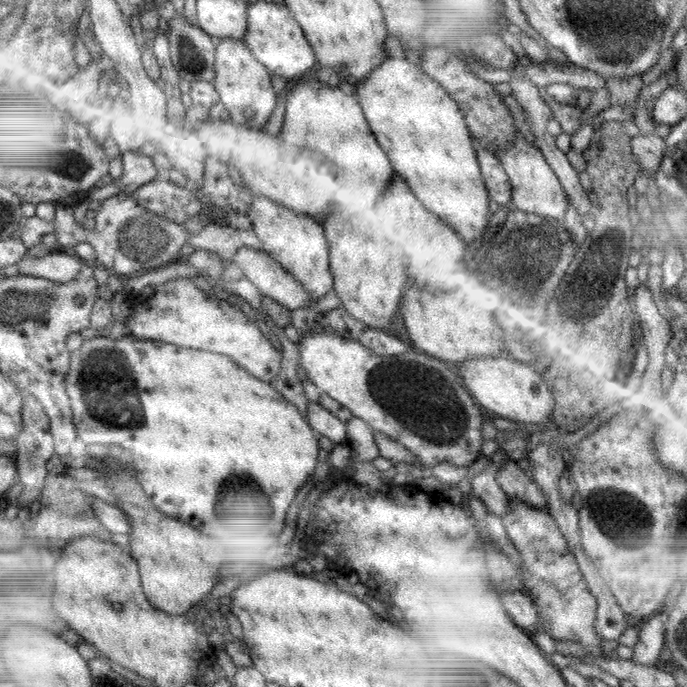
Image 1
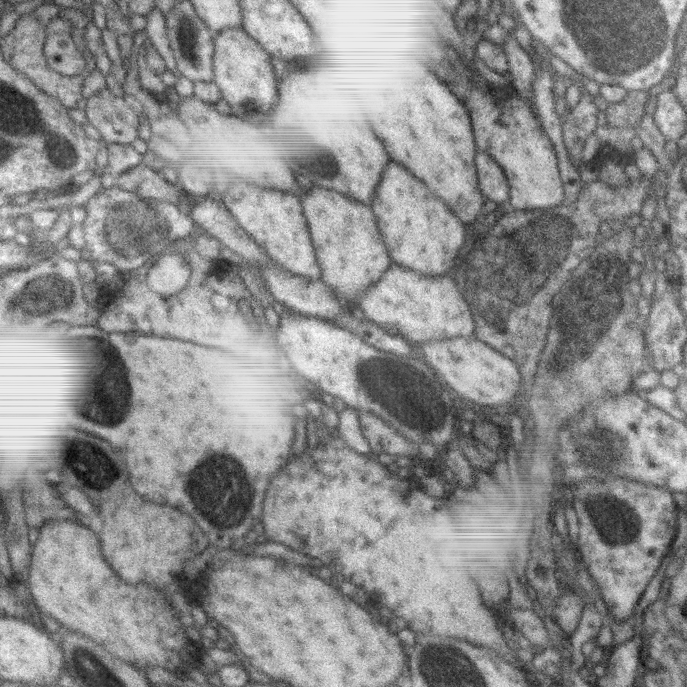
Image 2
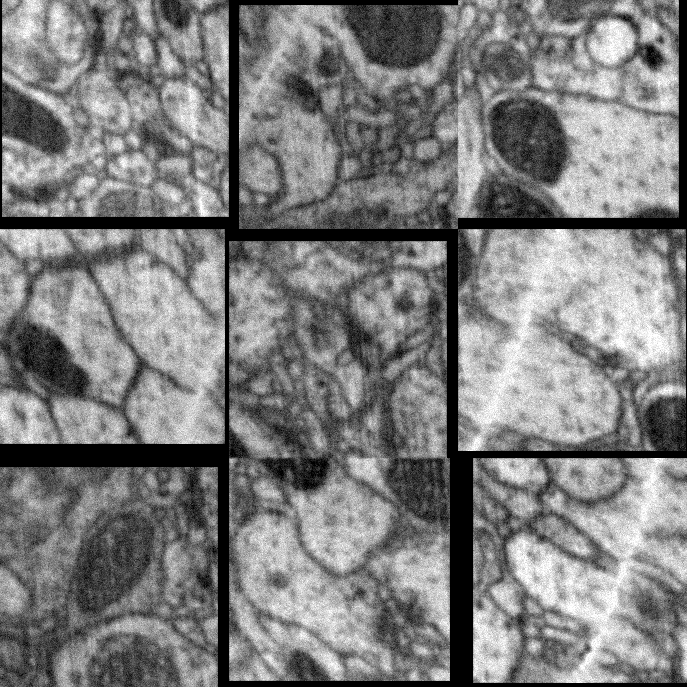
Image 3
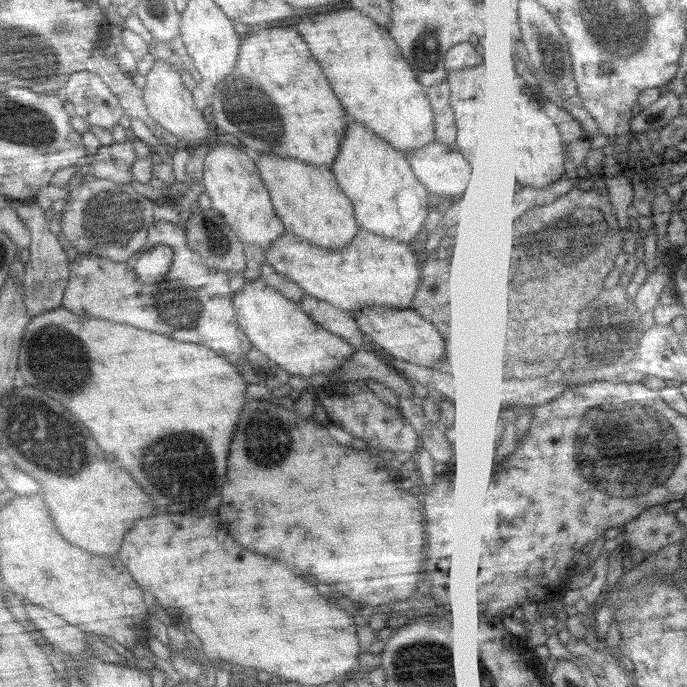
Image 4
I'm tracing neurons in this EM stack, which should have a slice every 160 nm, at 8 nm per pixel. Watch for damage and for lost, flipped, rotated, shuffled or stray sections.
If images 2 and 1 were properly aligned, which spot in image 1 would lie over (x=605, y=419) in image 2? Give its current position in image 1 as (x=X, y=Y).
(x=616, y=421)

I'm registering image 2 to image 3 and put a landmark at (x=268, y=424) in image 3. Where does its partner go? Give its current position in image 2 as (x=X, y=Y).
(x=505, y=650)

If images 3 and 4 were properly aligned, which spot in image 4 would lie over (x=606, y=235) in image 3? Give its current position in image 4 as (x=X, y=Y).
(x=360, y=478)

